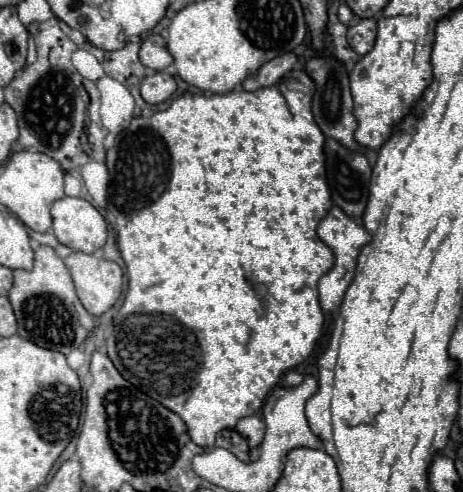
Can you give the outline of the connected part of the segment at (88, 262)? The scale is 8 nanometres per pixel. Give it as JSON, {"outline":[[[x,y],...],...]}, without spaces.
{"outline":[[[73,252],[65,258],[65,266],[73,278],[77,296],[85,310],[93,316],[105,314],[121,294],[123,270],[105,258]]]}

